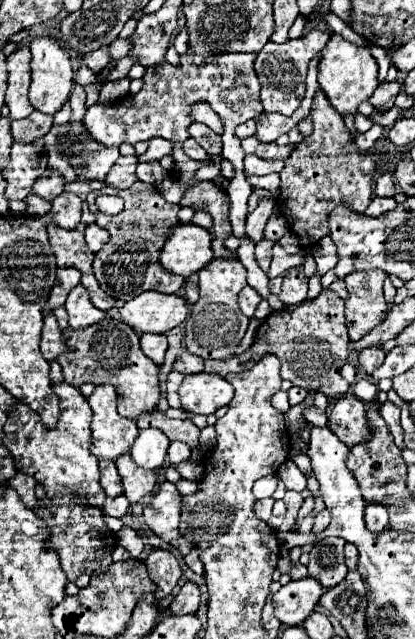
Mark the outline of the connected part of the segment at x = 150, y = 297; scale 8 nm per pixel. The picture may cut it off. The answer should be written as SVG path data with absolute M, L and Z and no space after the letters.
M147 290L125 302L119 316L137 332L167 332L187 318L187 302L177 294Z

